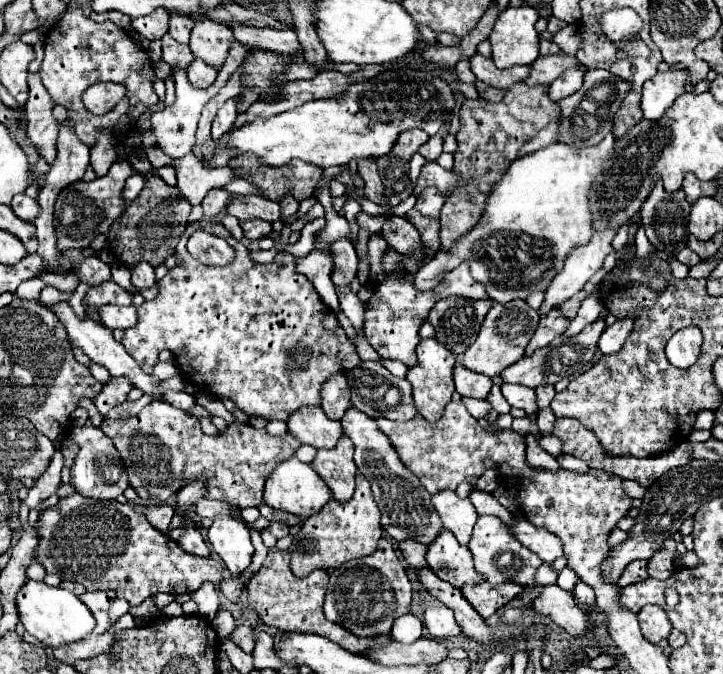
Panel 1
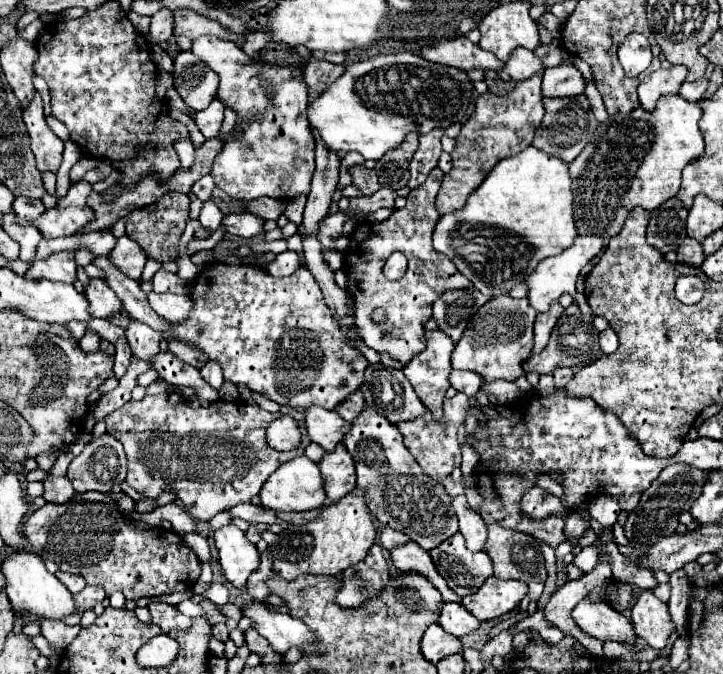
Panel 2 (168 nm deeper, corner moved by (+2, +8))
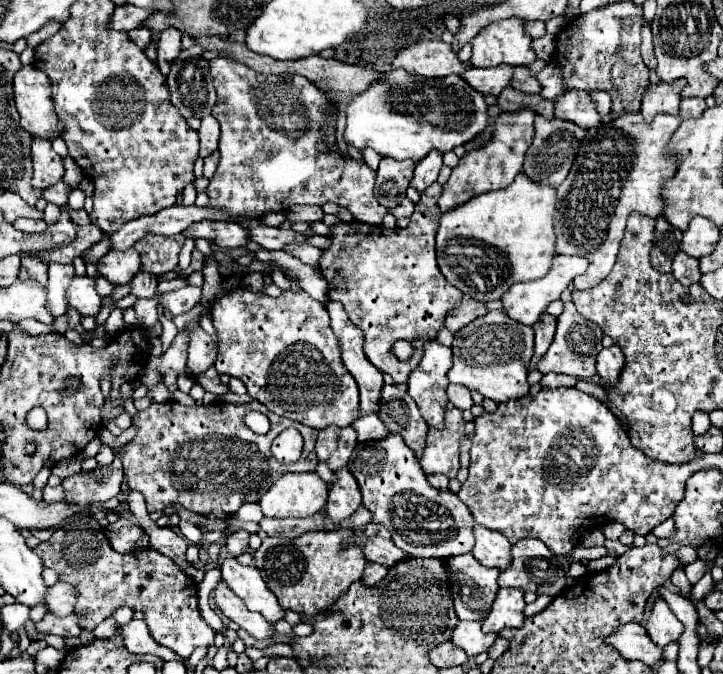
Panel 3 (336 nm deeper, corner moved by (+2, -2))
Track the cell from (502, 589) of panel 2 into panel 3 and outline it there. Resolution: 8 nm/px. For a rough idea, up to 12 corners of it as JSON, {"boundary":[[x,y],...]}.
{"boundary":[[501,588],[485,632],[521,628],[523,590]]}

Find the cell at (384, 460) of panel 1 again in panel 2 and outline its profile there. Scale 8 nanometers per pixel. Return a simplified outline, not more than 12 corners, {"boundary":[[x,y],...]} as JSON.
{"boundary":[[365,408],[343,438],[369,512],[431,550],[451,496]]}

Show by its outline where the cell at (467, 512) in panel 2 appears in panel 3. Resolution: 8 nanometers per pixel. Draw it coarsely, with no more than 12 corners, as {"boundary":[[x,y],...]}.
{"boundary":[[475,524],[473,556],[487,568],[511,564],[511,544]]}

